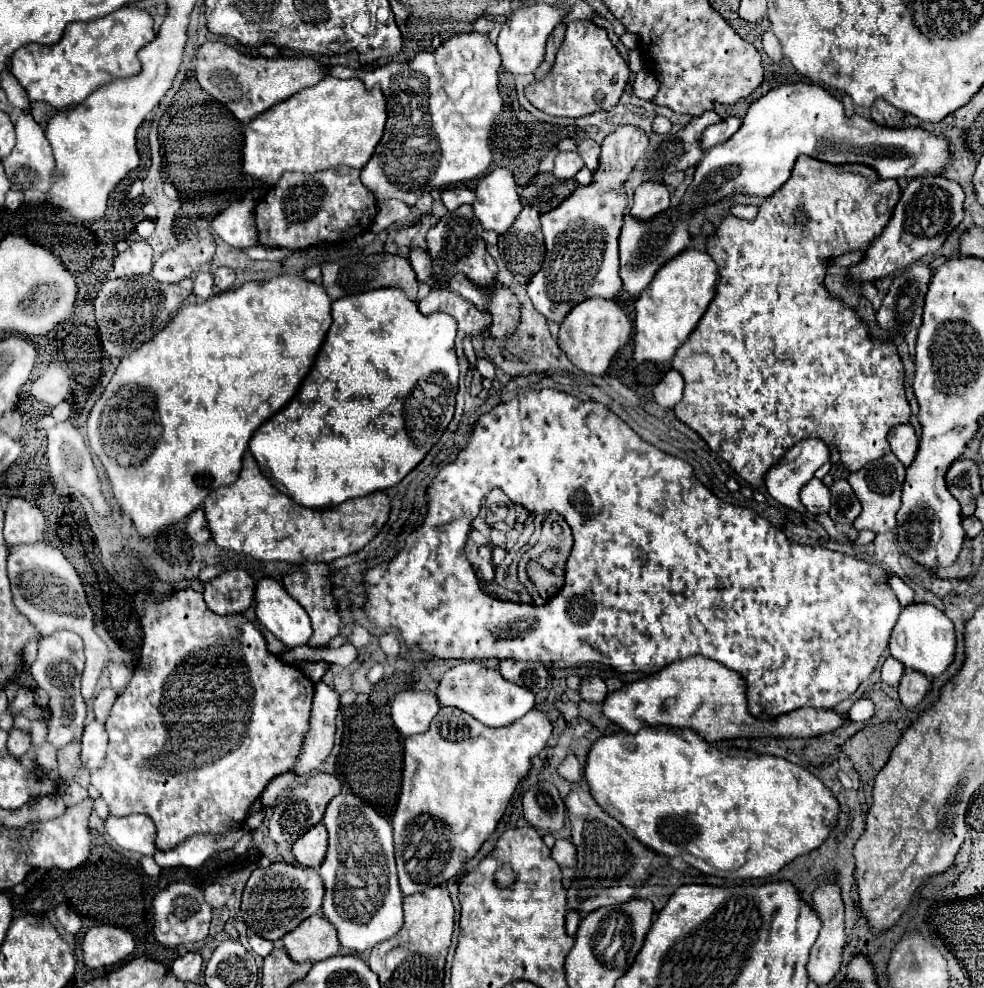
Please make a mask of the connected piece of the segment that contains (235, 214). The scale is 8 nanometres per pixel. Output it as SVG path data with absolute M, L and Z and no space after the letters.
M260 188L248 194L244 200L234 202L212 220L214 232L234 248L258 246L258 230L254 226L254 200L258 198Z

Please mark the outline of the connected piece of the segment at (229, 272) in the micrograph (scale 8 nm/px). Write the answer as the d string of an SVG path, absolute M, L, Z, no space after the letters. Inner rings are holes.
M220 266L220 268L216 270L216 274L214 274L214 284L216 284L220 290L228 290L228 288L232 286L234 278L236 278L236 272L234 272L232 268Z

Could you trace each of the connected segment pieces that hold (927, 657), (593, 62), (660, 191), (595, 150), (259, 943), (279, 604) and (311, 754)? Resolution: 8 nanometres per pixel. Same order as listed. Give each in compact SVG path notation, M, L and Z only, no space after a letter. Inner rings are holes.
M912 602L902 608L898 624L890 638L890 654L898 662L902 662L904 668L916 670L926 678L934 678L946 670L946 666L954 658L954 646L956 646L956 638L954 638L952 620L936 606L918 604L918 602Z
M574 20L566 28L566 38L564 38L564 42L556 54L552 70L548 74L544 74L542 80L536 80L536 82L526 86L526 98L538 110L542 110L546 114L578 118L578 116L586 116L586 114L596 112L596 108L614 108L622 96L620 88L624 88L628 84L628 80L630 80L630 68L628 68L626 60L620 56L618 48L610 42L606 30L596 26L592 20ZM598 92L604 96L600 102L594 98Z
M646 180L634 192L634 204L630 214L640 220L650 220L652 216L664 212L670 206L670 192L660 180Z
M576 138L576 152L582 156L584 164L594 170L598 164L598 156L600 156L600 146L594 140L586 140L586 138Z
M252 936L250 940L250 948L258 954L258 956L268 956L270 952L272 952L272 948L274 948L274 944L270 942L270 940L264 940L264 938L260 938L260 936Z
M272 578L256 586L256 618L284 646L306 646L314 632L306 610Z
M322 680L316 682L316 694L314 694L314 706L312 706L312 718L310 718L310 730L304 740L302 756L296 760L296 772L298 776L308 776L320 768L320 764L330 756L334 748L334 732L336 732L336 714L338 714L338 692L332 690Z

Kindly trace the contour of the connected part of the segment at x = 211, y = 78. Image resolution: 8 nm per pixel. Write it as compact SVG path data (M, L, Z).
M212 40L198 48L196 52L196 80L200 82L202 90L212 94L216 100L220 100L232 114L246 122L264 110L272 108L274 104L290 98L292 94L300 92L302 88L308 88L322 80L324 66L312 58L284 58L278 56L274 60L262 58L262 56L246 56L234 50L232 46Z

